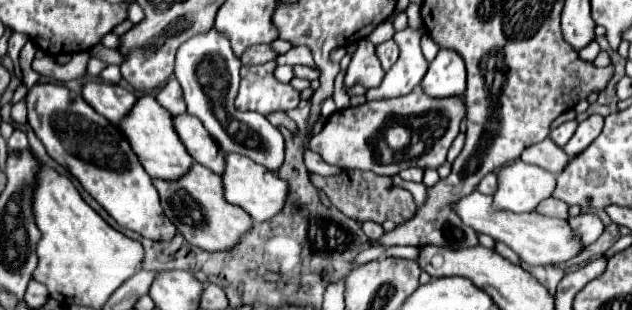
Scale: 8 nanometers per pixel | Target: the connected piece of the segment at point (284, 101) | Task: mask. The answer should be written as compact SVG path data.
M276 60L260 66L242 66L240 88L234 100L236 110L252 110L258 114L270 114L276 110L292 110L300 102L300 92L290 84L282 84L274 78Z

